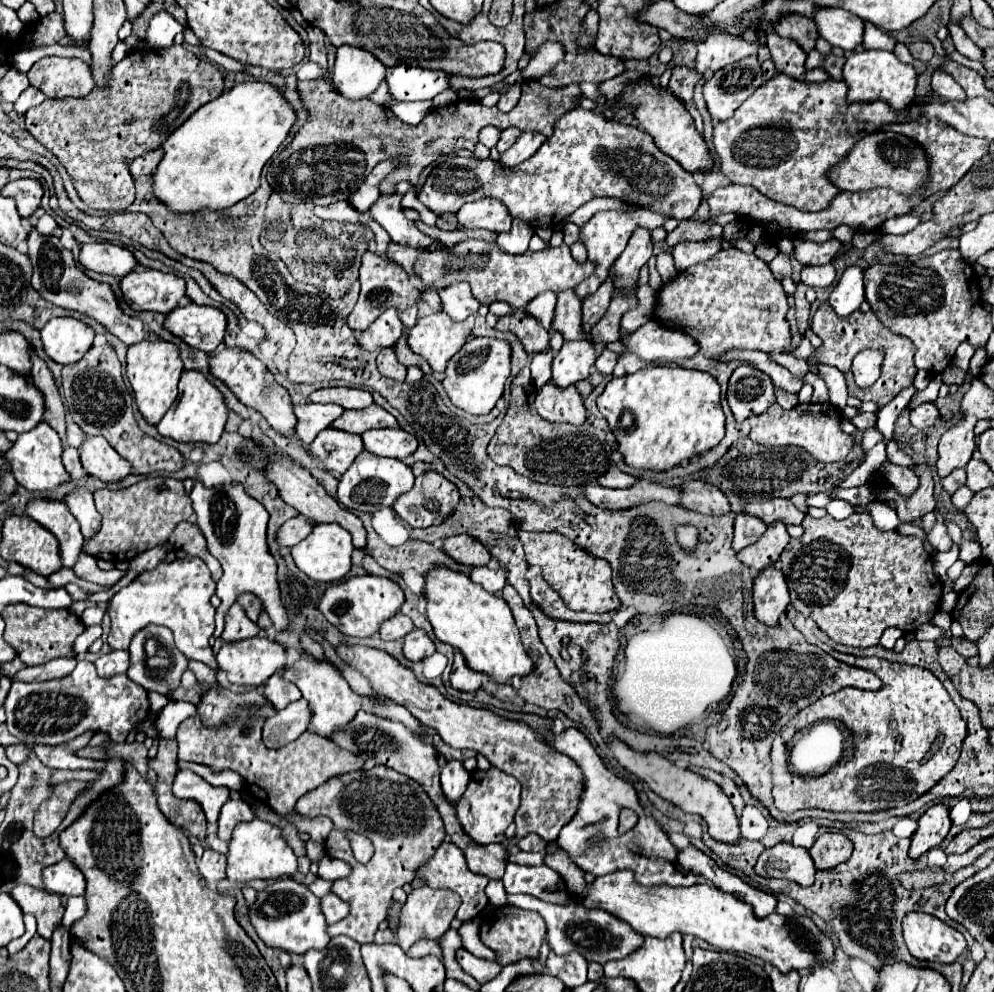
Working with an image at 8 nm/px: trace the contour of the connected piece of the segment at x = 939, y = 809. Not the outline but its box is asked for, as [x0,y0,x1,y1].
[908,804,952,860]

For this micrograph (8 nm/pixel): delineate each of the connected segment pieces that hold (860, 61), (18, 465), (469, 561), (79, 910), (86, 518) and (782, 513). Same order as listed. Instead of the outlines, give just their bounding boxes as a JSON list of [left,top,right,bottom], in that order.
[[844,50,916,110],[6,422,72,492],[442,534,492,566],[62,896,86,932],[66,488,100,542],[742,498,804,524]]

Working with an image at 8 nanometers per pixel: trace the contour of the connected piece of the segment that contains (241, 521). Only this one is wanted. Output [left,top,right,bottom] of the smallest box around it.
[190,482,290,638]

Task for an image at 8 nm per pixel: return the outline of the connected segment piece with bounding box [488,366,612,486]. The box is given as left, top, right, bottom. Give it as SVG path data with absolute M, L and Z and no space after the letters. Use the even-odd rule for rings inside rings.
M522 368L518 376L510 384L510 404L508 412L502 418L494 438L488 444L488 456L500 464L510 466L514 472L532 478L534 482L548 482L558 486L584 486L596 480L596 476L602 476L610 468L610 452L612 448L606 444L606 432L594 428L592 424L572 426L572 424L548 424L540 418L540 414L534 408L534 384L530 378L530 368Z

